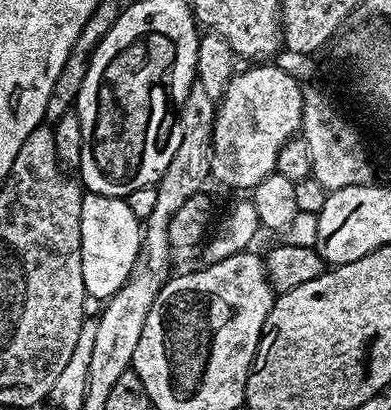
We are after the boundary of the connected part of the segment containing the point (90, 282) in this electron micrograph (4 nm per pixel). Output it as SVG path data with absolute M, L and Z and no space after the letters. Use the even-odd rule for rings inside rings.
M83 194L82 216L80 217L82 272L84 273L84 289L89 298L99 301L111 299L122 288L124 281L128 281L132 273L132 265L136 265L136 257L142 248L143 230L143 224L129 207L125 198L116 195Z

